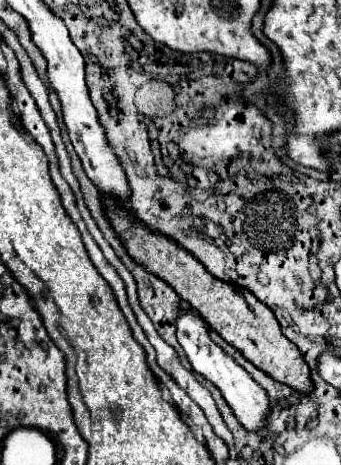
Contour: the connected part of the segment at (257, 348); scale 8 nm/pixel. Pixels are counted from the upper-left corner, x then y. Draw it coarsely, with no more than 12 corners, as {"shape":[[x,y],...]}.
{"shape":[[103,204],[127,254],[255,368],[309,394],[311,370],[249,290]]}

